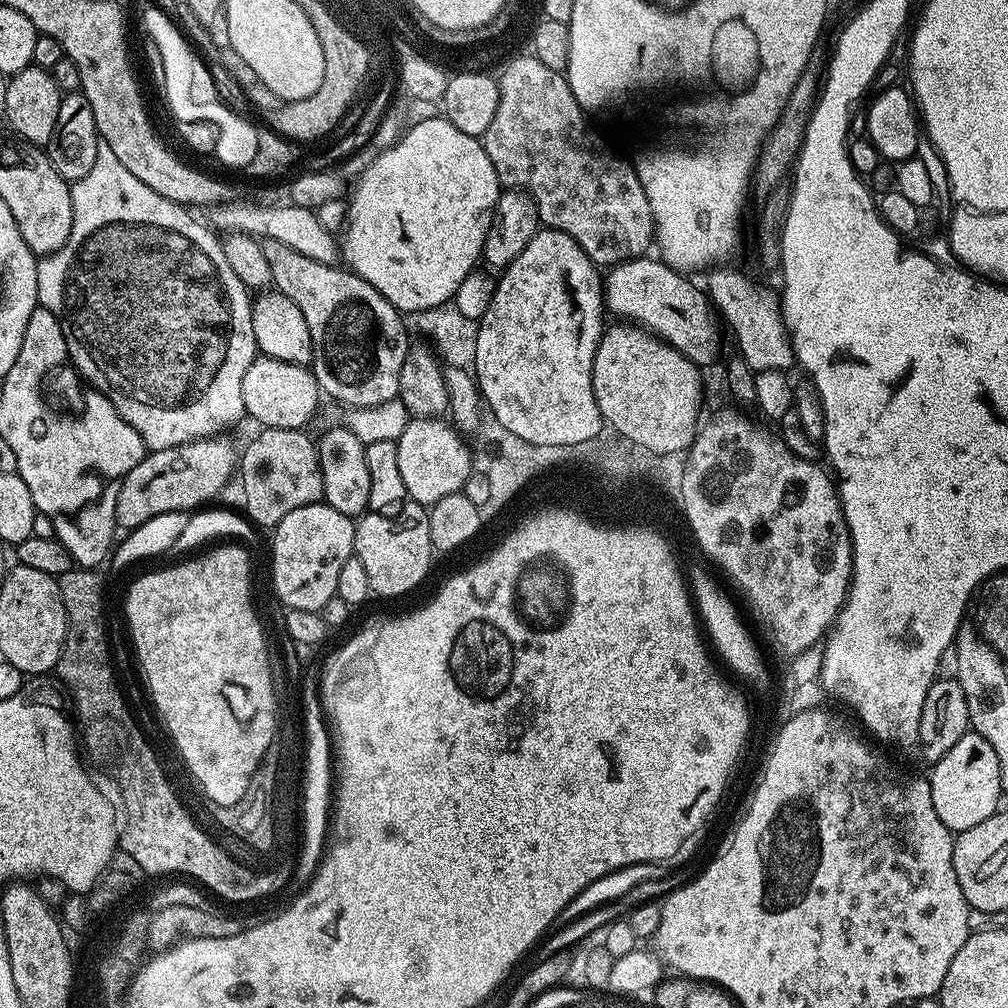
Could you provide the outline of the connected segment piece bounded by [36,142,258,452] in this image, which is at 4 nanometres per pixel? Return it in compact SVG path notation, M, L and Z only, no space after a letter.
M103 142L98 146L98 159L86 178L75 181L71 185L72 209L74 218L70 226L70 238L56 252L45 255L36 265L38 274L38 304L39 307L51 310L64 308L72 320L76 320L76 332L92 344L92 352L96 352L96 360L100 360L100 368L104 368L104 376L108 376L108 400L118 410L118 414L142 438L145 449L153 452L162 452L167 448L178 448L190 445L195 441L207 440L220 434L223 428L236 424L240 416L245 415L244 403L242 402L242 378L246 370L250 370L250 362L256 359L258 349L254 338L254 326L252 325L252 303L249 289L230 270L226 262L224 245L204 224L199 224L193 213L187 207L170 201L154 190L140 182L138 178L114 158L114 150Z

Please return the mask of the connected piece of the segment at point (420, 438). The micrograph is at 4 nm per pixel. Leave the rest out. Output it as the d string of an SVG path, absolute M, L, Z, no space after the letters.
M444 418L409 419L396 445L398 466L402 480L406 482L408 500L414 504L431 506L446 498L446 494L461 491L474 470L472 454L465 437Z

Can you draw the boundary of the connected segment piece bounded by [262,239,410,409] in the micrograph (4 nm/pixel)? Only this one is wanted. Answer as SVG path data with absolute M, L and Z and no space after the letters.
M265 239L262 243L262 254L266 254L266 263L270 265L270 274L275 291L286 294L286 298L290 298L290 302L294 302L294 306L298 306L298 310L302 310L302 318L306 318L306 326L310 330L310 342L312 343L312 363L310 367L316 376L316 380L320 383L321 393L325 397L333 396L334 399L341 400L342 403L348 404L349 409L373 408L382 402L397 399L399 397L399 374L406 359L410 338L408 338L407 330L404 329L405 317L397 312L396 307L381 292L374 290L374 286L370 286L361 276L356 275L347 267L340 268L341 266L336 264L314 262L314 258L306 258L306 254L298 254L298 250L290 250L290 246L286 246L286 242Z

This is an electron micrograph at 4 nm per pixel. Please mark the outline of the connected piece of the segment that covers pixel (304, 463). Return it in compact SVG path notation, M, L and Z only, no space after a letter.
M261 427L259 429L260 433L249 442L244 448L243 454L238 460L238 480L240 476L240 484L244 487L244 508L243 511L246 513L247 519L251 521L253 525L268 528L267 530L275 529L278 522L282 522L282 518L286 518L286 514L290 514L290 510L298 510L302 506L310 506L311 504L319 504L324 499L324 486L322 484L322 470L320 469L320 454L318 451L317 441L311 440L307 436L307 431L298 428L266 428Z

